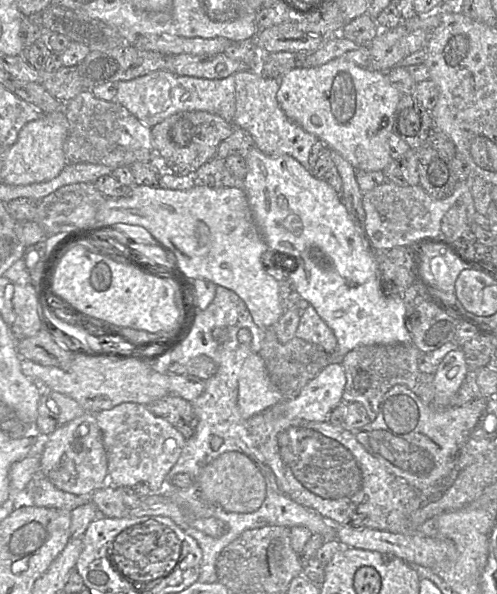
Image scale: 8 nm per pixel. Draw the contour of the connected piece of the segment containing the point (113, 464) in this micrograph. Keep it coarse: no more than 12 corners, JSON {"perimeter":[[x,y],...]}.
{"perimeter":[[144,405],[95,413],[114,487],[165,488],[186,439]]}

